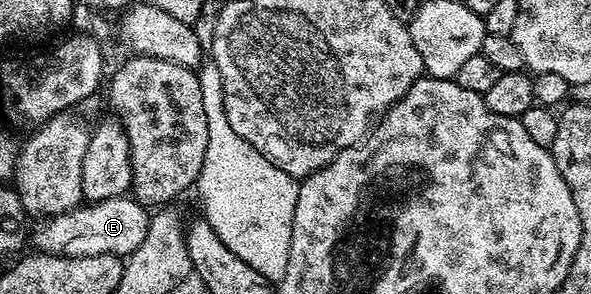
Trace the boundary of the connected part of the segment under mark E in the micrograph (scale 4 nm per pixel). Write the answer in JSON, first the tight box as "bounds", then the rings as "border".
{"bounds":[33,196,151,256],"border":[[[131,196],[110,198],[90,204],[80,204],[74,210],[48,217],[33,230],[34,249],[41,254],[64,254],[73,256],[97,256],[98,254],[118,254],[130,256],[145,240],[151,224],[149,210],[144,203]]]}

